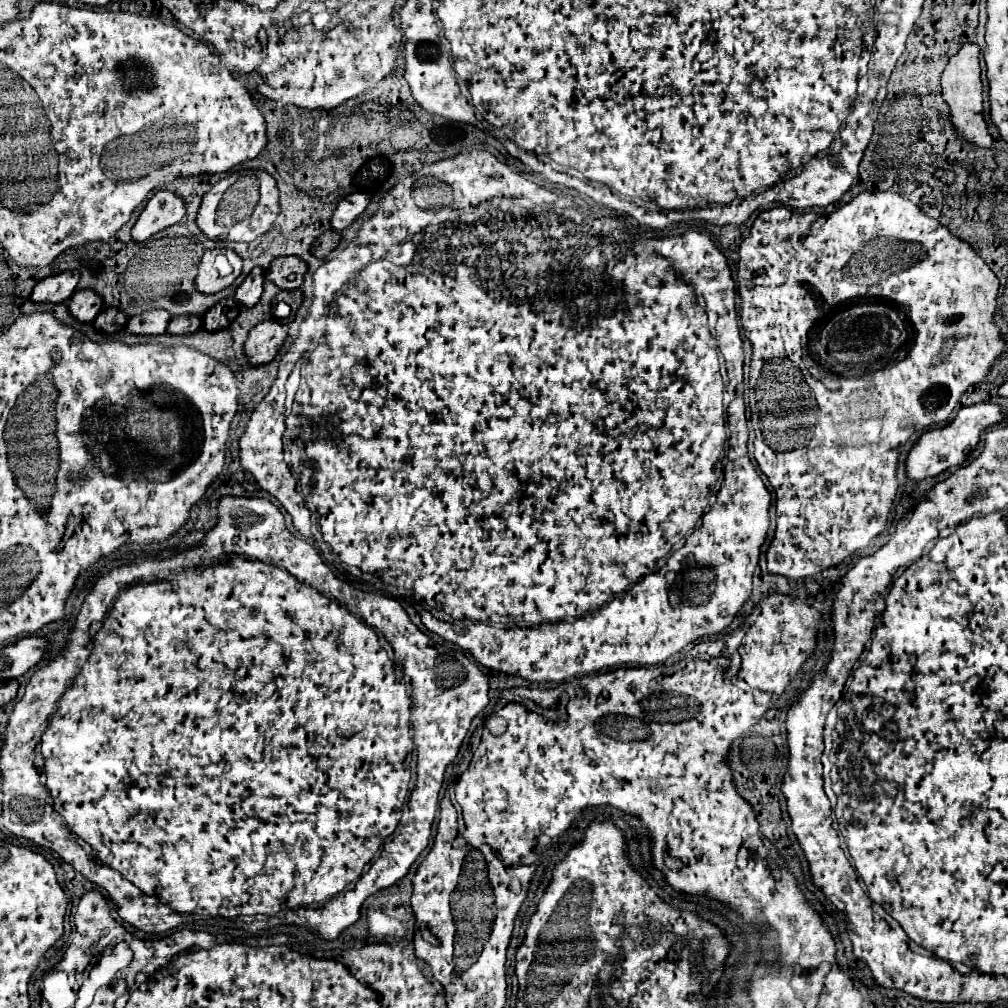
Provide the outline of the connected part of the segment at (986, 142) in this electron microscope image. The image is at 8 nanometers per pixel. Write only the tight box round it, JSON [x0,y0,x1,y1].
[942,44,992,148]

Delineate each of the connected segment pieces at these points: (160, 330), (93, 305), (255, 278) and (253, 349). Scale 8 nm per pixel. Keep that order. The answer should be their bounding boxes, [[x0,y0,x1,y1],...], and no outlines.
[[126,310,170,334],[68,290,104,322],[236,266,264,306],[244,318,288,366]]

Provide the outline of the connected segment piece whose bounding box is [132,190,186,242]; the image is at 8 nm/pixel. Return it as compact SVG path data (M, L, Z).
M158 190L148 200L138 222L132 228L132 240L142 242L152 234L180 222L186 216L186 202L172 190Z

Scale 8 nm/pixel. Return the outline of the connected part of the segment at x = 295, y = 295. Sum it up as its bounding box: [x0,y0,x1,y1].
[282,290,302,316]

